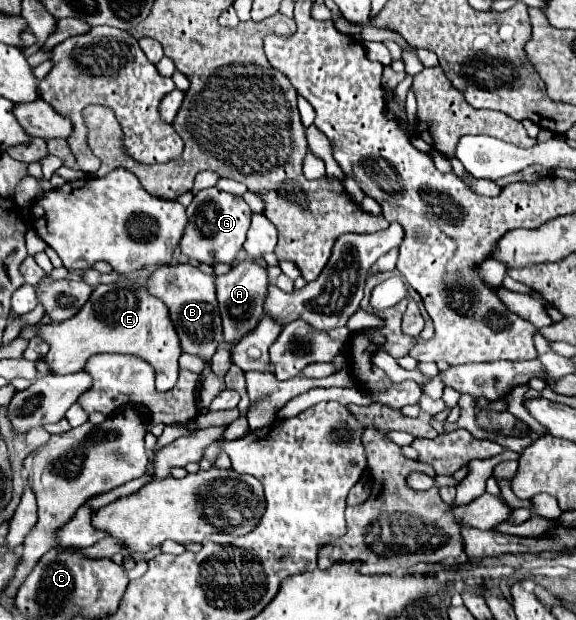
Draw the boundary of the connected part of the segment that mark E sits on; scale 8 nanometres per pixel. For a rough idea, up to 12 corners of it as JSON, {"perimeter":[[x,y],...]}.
{"perimeter":[[143,279],[99,285],[75,317],[25,323],[57,375],[95,353],[177,383],[179,339]]}

